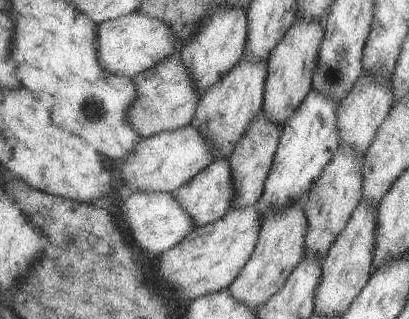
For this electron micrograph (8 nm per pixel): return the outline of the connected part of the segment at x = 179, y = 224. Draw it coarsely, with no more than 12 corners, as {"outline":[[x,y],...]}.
{"outline":[[171,193],[120,201],[133,240],[151,257],[195,228]]}

